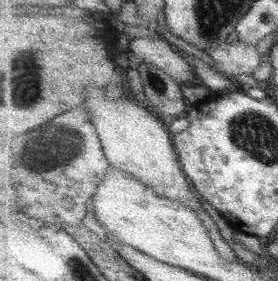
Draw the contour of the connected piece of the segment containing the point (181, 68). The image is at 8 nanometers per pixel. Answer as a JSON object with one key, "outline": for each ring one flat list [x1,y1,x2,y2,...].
{"outline":[[148,36,135,38,128,46,136,56,148,61,158,68,171,74,178,82,194,82,197,74,194,73,194,67,190,65,166,39,150,38]]}

